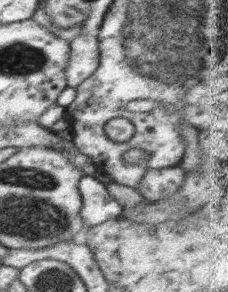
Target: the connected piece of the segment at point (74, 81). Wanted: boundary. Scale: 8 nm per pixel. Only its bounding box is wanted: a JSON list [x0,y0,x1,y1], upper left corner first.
[66,32,100,88]

